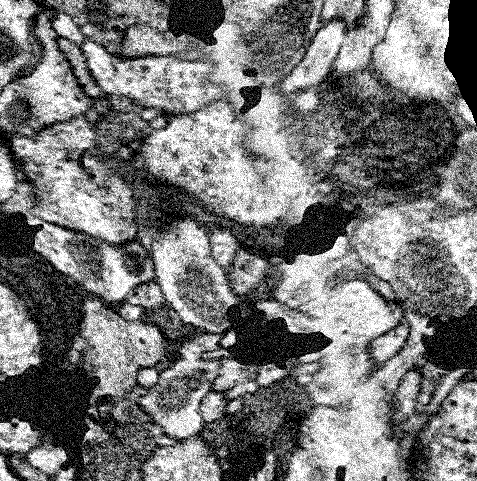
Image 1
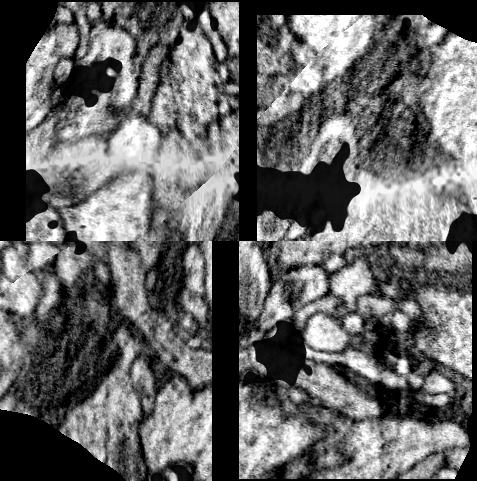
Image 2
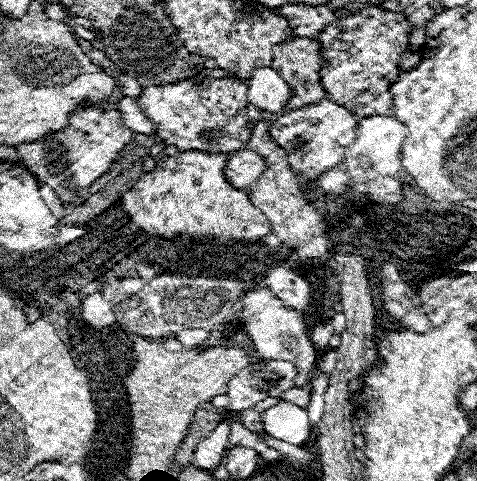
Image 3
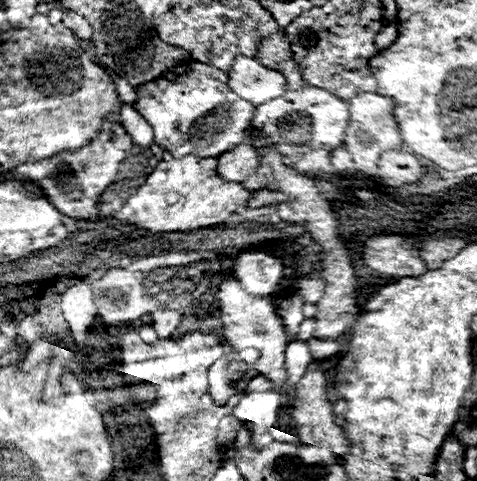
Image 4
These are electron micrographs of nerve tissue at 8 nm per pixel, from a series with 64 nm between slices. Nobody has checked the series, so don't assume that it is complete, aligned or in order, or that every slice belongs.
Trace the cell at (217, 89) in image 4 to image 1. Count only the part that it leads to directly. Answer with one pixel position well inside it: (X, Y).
(160, 83)

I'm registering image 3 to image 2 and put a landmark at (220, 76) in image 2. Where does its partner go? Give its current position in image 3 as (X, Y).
(160, 130)

